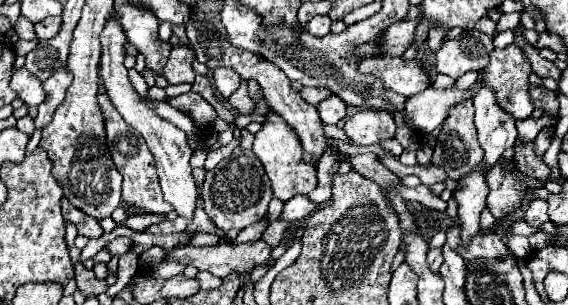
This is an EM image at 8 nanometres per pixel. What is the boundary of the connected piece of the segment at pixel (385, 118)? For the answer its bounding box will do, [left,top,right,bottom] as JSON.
[345,110,395,146]

